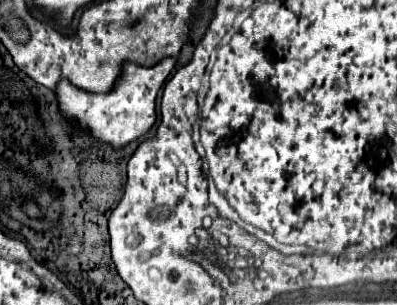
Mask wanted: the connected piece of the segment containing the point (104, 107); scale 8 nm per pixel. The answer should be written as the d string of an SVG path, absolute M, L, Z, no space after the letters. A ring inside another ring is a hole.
M162 59L156 67L136 67L134 63L126 63L124 75L120 77L120 83L116 83L116 91L112 91L112 95L88 95L86 91L76 91L76 87L72 87L70 83L60 81L60 87L56 89L58 105L64 117L78 119L82 127L90 129L92 137L112 147L124 147L136 137L144 135L154 125L156 95L170 71L174 69L174 65L176 59Z

